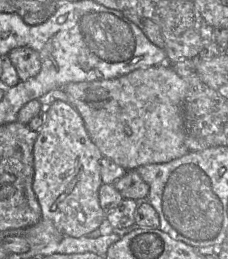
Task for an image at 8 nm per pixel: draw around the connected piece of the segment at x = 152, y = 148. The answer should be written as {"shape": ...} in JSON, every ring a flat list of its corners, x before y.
{"shape":[[165,64,141,68,119,78,69,83,62,88,69,103,81,115,92,142,102,155,127,171,148,164,163,164,189,153,185,145,184,101,187,93,185,81]]}

